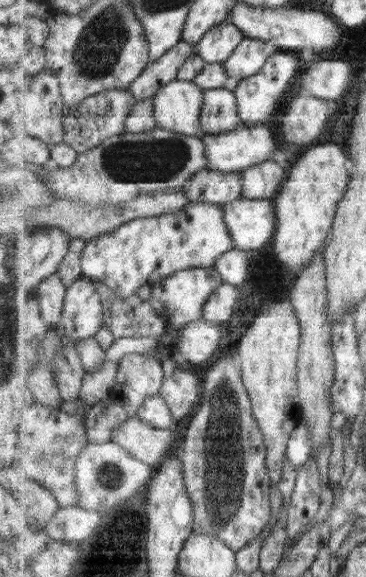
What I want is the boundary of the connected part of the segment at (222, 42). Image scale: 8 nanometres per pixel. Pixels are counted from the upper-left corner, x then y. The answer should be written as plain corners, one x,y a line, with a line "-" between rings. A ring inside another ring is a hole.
225,22
221,26
215,26
203,38
200,43
200,54
207,61
225,64
248,36
248,33
236,23

